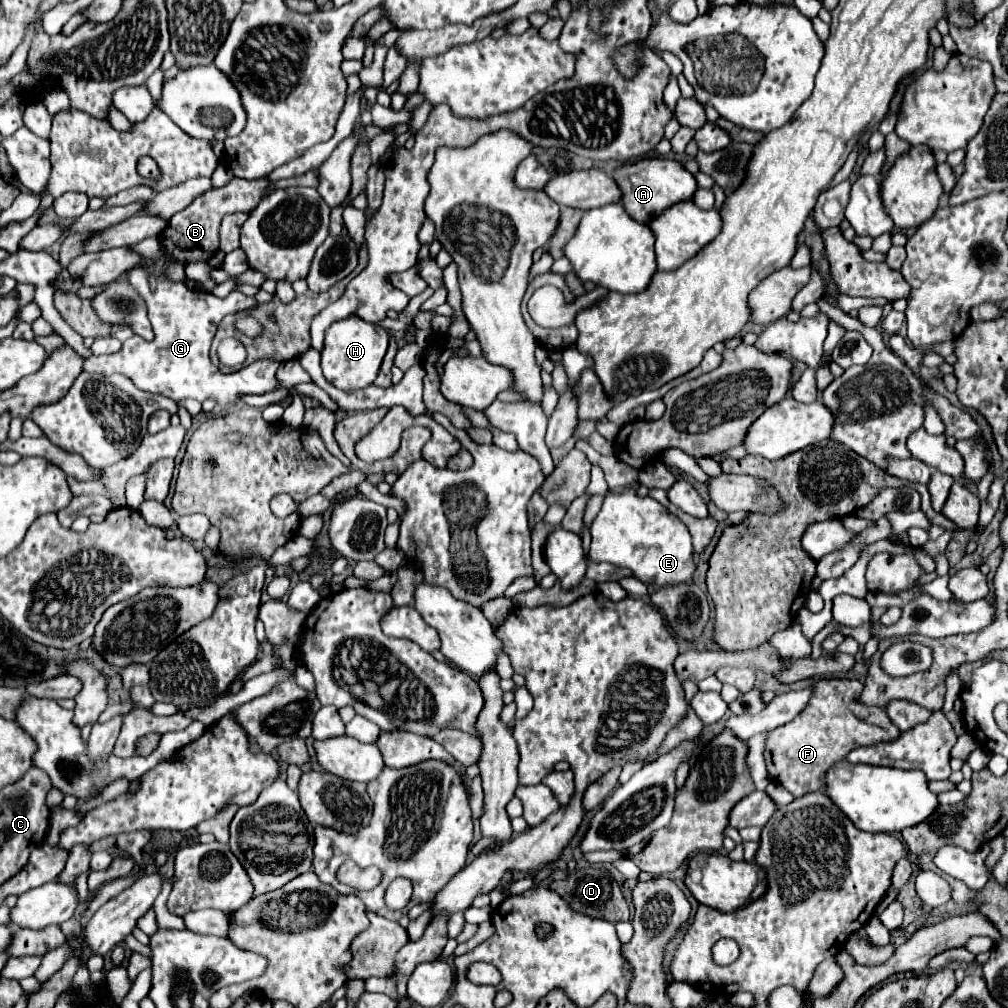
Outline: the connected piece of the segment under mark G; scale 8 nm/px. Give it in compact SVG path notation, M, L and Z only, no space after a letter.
M133 267L124 274L128 281L133 283L138 294L145 299L155 339L145 341L143 337L133 335L123 343L121 351L113 355L99 355L99 357L91 355L89 359L85 359L85 369L89 373L93 371L99 375L123 373L141 391L165 395L173 401L197 399L203 403L205 399L213 399L219 405L235 403L243 395L253 395L253 393L259 395L281 389L281 383L277 381L277 369L279 369L277 361L257 361L237 373L225 375L209 359L209 349L217 325L225 315L253 307L255 303L253 297L247 297L243 293L231 293L225 299L219 299L213 293L201 289L187 289L179 281L159 281L155 291L151 291L147 275L141 267Z

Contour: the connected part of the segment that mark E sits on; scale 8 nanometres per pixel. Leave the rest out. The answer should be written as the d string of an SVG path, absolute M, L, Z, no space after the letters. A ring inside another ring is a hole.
M635 491L605 497L599 515L591 523L591 537L589 559L593 563L607 561L617 567L625 567L647 585L681 585L691 581L697 569L687 527L677 517L673 523L671 513L661 503L651 497L641 499Z

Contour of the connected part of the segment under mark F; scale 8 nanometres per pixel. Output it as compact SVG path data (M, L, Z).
M853 677L821 679L815 685L813 697L805 711L797 715L791 723L785 723L783 727L771 731L765 745L767 773L785 789L789 789L795 797L823 791L827 771L835 763L845 759L847 753L855 747L875 745L883 741L887 743L899 737L901 731L891 723L883 709L859 703L861 691L861 681Z

